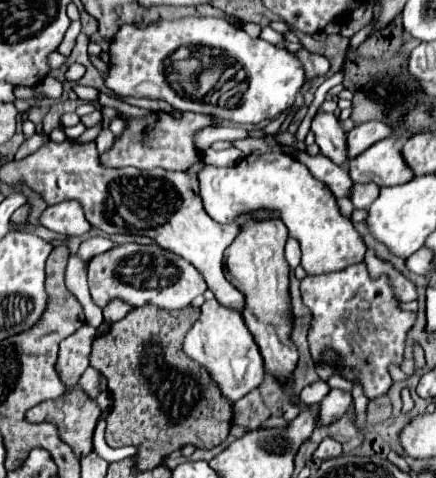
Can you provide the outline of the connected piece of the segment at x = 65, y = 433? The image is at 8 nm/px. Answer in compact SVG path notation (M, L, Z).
M72 389L68 391L64 397L60 399L48 399L48 401L42 401L38 403L36 407L32 407L28 413L26 413L26 421L30 423L52 423L56 425L62 441L66 445L70 445L70 449L76 453L78 459L86 457L90 451L92 451L92 433L94 433L94 427L98 423L98 417L100 417L100 409L98 405L94 403L94 399L86 397L82 391L78 389Z

